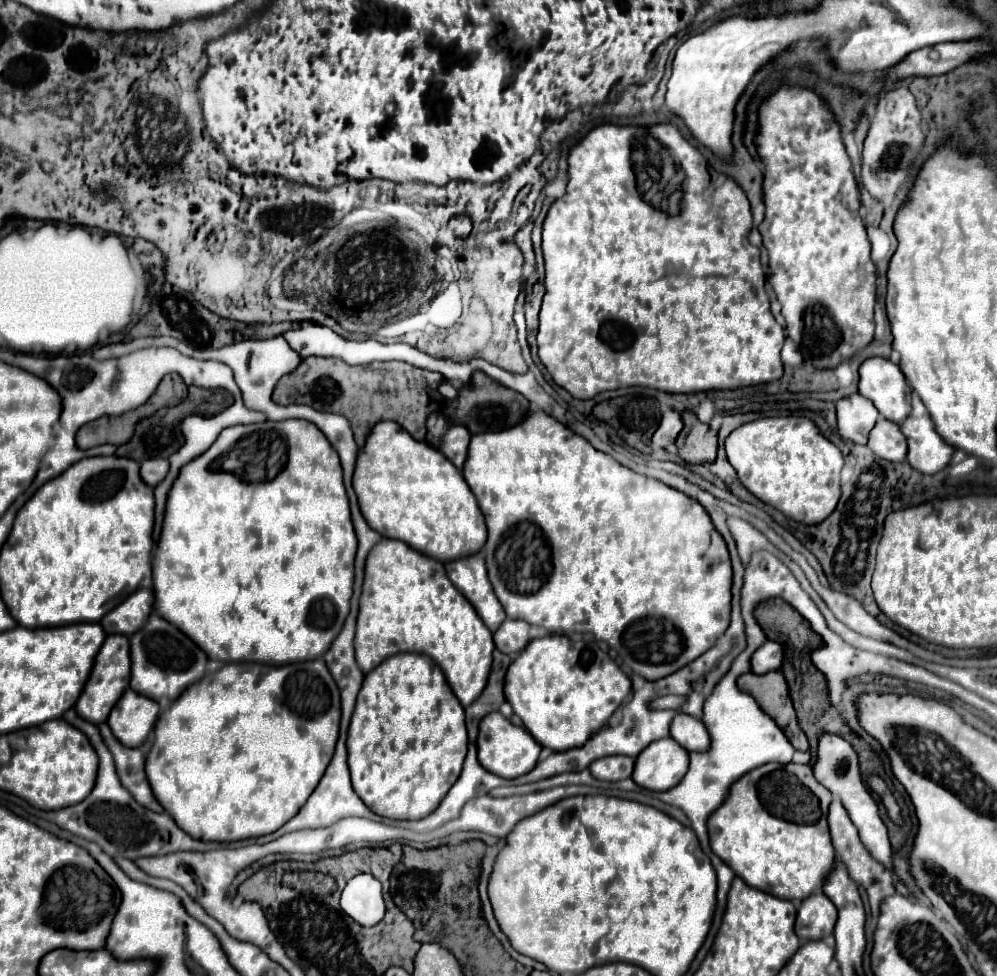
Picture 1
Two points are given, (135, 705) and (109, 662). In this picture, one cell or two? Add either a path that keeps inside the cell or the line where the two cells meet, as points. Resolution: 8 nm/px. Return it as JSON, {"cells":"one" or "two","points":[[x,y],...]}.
{"cells":"two","points":[[107,721],[107,717],[110,715],[110,712],[112,711],[114,704],[116,704],[116,702],[122,697],[124,690],[127,687],[129,687]]}

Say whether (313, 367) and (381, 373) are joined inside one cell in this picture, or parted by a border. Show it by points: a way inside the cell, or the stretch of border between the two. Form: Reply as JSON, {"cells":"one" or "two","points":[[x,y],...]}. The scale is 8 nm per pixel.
{"cells":"one","points":[[348,372]]}

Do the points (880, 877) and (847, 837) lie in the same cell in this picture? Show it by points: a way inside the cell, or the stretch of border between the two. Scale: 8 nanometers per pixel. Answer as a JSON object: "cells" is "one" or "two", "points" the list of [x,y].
{"cells":"one","points":[[864,856]]}

